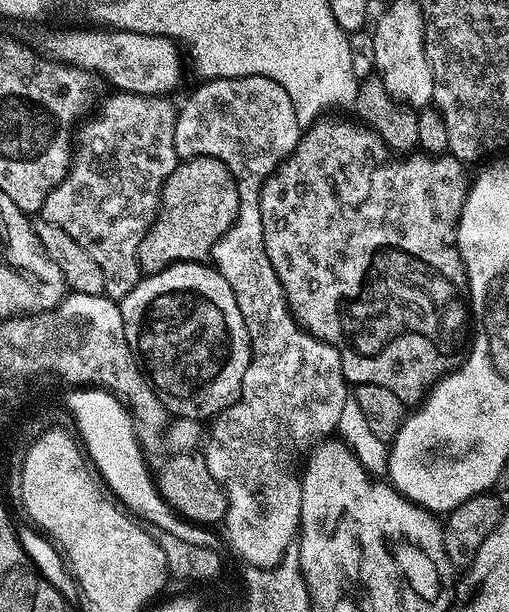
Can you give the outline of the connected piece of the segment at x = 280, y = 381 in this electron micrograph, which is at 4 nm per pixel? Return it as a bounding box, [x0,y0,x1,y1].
[174,76,350,568]

